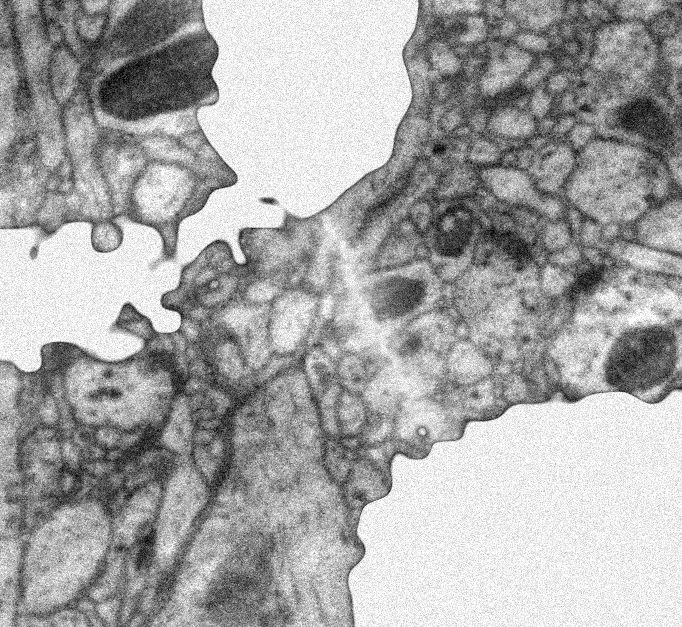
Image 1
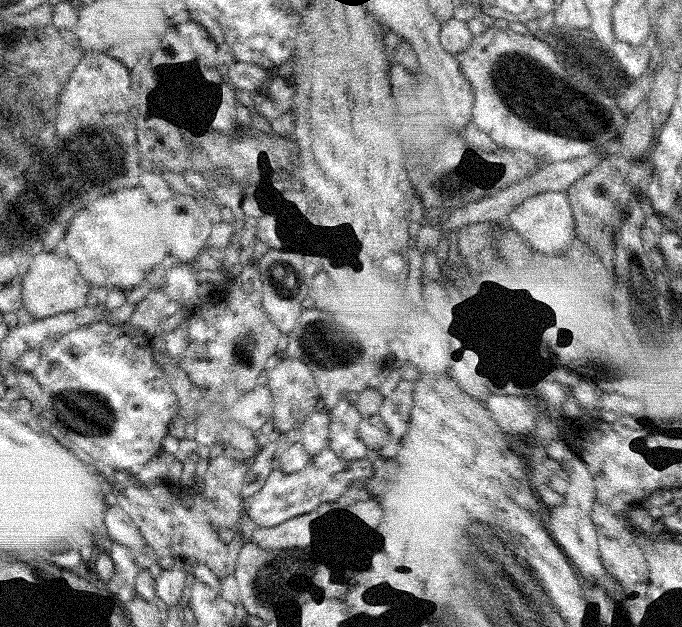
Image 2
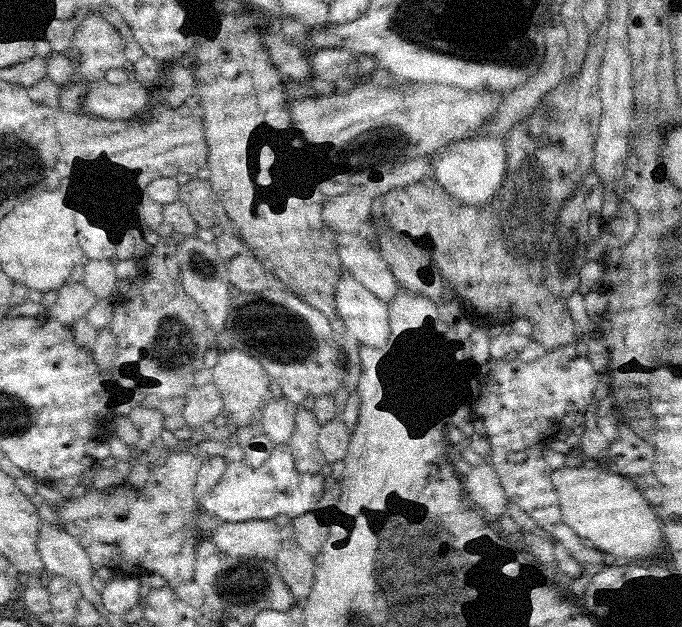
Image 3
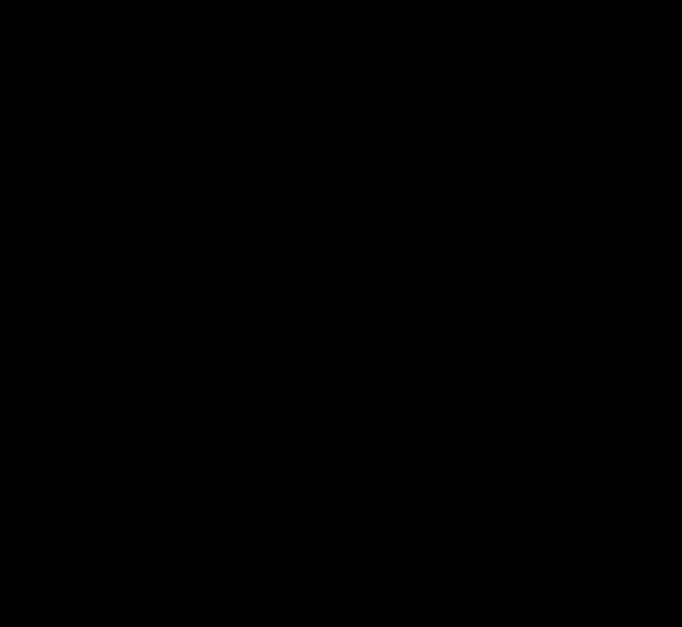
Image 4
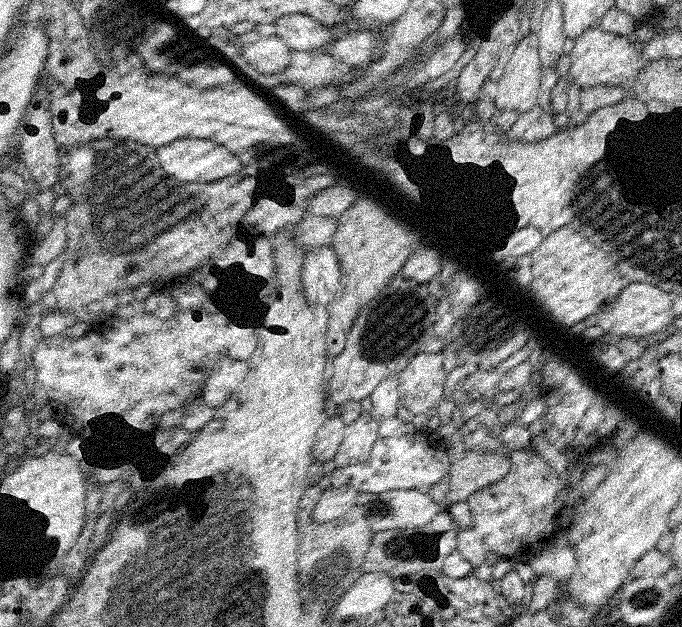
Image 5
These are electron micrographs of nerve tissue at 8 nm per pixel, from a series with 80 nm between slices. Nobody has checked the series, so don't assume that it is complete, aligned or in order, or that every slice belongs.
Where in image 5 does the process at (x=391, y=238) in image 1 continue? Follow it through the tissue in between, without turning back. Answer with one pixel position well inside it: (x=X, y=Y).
(x=423, y=263)

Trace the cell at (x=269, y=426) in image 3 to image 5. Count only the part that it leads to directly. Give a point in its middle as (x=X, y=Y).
(x=386, y=398)

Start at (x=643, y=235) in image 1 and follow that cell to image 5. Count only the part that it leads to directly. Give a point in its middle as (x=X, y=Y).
(x=641, y=311)

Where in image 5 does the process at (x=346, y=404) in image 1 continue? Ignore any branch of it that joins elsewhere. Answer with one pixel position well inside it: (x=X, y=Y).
(x=331, y=433)

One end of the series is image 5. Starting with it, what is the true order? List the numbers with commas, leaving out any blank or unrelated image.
5, 3, 2, 1

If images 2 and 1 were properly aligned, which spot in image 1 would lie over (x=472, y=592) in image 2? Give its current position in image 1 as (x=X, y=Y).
(x=276, y=600)

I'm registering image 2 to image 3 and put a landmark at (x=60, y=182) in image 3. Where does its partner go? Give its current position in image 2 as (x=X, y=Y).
(x=145, y=181)

